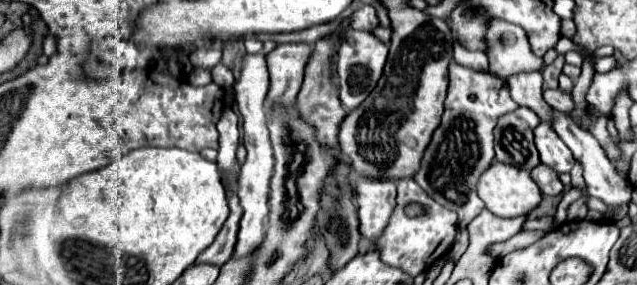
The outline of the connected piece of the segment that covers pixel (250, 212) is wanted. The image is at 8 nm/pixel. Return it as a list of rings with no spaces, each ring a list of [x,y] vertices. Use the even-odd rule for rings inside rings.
[[[245,55],[243,67],[241,67],[241,77],[233,85],[235,89],[235,103],[239,107],[239,113],[243,115],[243,145],[247,149],[247,159],[241,165],[239,181],[237,181],[237,195],[241,199],[243,207],[243,217],[239,225],[239,241],[235,245],[233,257],[243,257],[251,253],[265,235],[265,217],[269,213],[267,209],[267,193],[269,193],[269,183],[271,183],[271,173],[273,173],[273,145],[269,139],[269,129],[267,129],[267,113],[265,113],[265,97],[269,89],[269,73],[265,65],[265,55]]]

